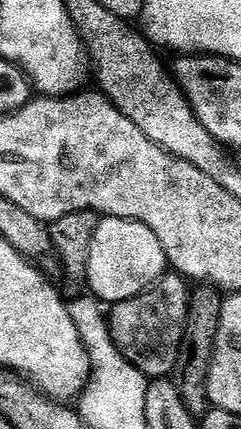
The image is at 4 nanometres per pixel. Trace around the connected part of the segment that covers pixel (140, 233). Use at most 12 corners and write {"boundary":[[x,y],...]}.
{"boundary":[[103,217],[87,285],[113,306],[167,271],[160,238],[135,220]]}

